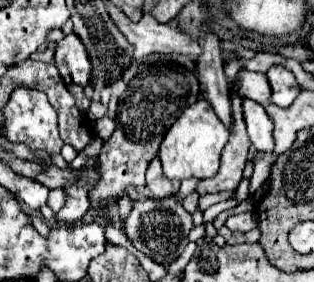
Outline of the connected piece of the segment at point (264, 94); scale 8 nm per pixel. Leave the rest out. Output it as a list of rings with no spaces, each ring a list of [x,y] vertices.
[[[242,68],[238,72],[238,76],[242,78],[242,86],[240,86],[240,94],[244,98],[250,98],[250,100],[256,100],[258,104],[262,106],[268,106],[270,104],[270,96],[272,96],[272,90],[270,90],[270,84],[266,80],[266,74],[260,74],[260,72],[250,72],[246,68]]]

